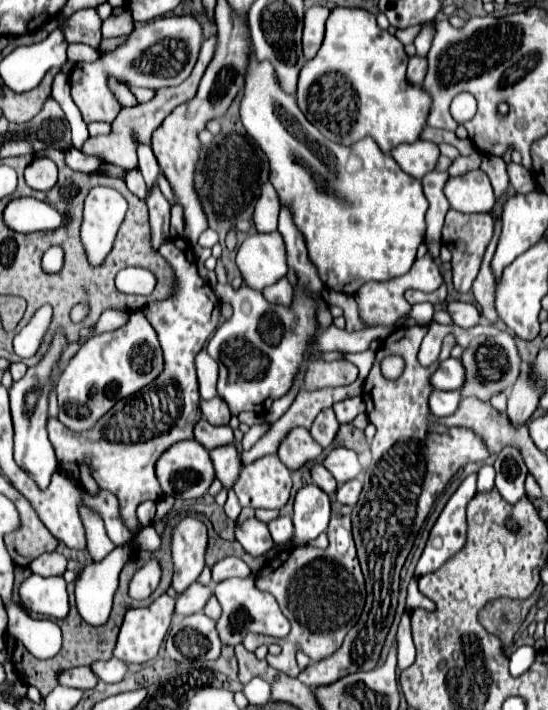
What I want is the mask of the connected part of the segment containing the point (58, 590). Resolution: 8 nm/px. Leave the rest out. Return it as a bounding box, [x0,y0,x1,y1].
[19,574,69,616]

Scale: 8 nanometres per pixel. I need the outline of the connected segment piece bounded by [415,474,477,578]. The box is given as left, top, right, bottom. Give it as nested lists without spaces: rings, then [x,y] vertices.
[[[471,474],[467,476],[461,486],[457,488],[457,492],[449,498],[447,506],[443,508],[443,512],[439,514],[431,534],[429,534],[429,540],[427,540],[427,546],[417,562],[417,568],[415,568],[415,576],[425,576],[429,572],[437,572],[437,568],[441,568],[449,558],[453,558],[457,552],[461,552],[461,548],[465,546],[465,540],[467,540],[467,520],[465,520],[465,510],[467,510],[467,504],[469,500],[475,496],[477,492],[477,474]]]

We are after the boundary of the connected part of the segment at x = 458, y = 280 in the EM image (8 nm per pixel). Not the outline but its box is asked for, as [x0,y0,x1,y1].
[443,210,493,292]

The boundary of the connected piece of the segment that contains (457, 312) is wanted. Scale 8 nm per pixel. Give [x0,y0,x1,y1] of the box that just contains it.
[447,302,481,328]

